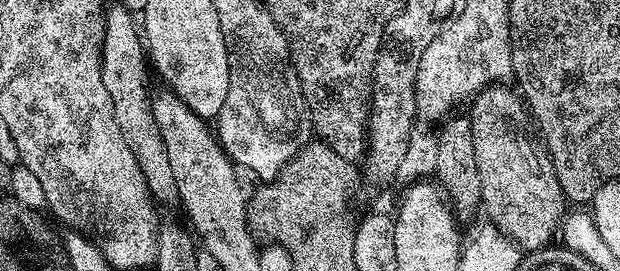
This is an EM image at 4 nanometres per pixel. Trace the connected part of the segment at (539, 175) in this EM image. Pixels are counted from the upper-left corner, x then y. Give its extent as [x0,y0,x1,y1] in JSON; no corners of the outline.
[470,85,566,253]

